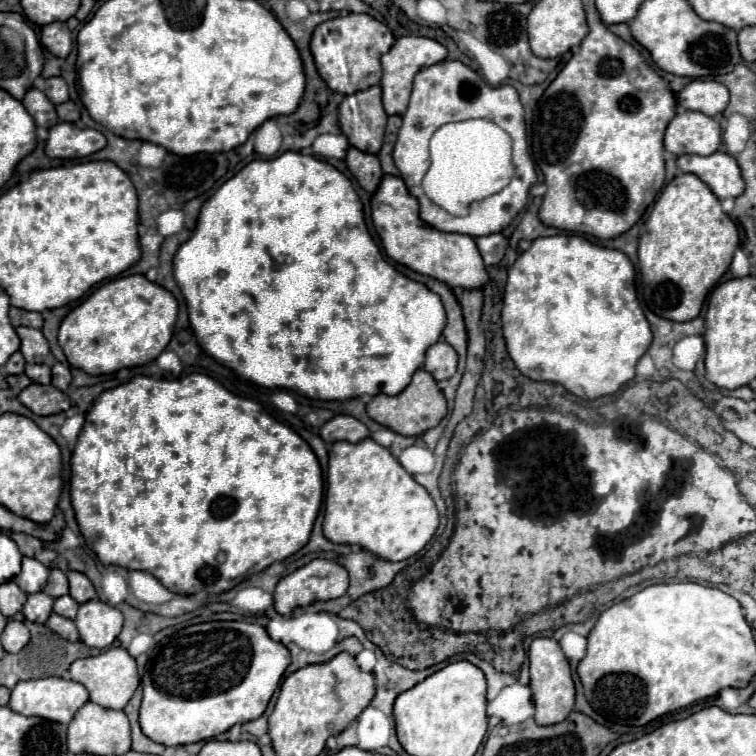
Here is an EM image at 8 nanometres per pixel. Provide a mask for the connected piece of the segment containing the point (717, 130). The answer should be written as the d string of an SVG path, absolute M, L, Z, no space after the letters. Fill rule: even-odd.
M681 112L665 130L665 150L683 156L699 154L709 156L721 146L721 126L717 120L703 112Z

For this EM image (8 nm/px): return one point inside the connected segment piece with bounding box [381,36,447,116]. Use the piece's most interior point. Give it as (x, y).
(409, 54)

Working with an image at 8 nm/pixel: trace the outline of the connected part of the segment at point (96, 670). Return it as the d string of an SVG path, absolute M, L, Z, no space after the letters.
M123 646L109 648L107 652L103 652L99 656L75 660L69 668L69 676L71 676L71 680L81 682L89 690L89 700L93 704L99 704L103 708L113 708L113 710L123 710L139 686L139 674L137 674L135 658L129 656L129 652Z

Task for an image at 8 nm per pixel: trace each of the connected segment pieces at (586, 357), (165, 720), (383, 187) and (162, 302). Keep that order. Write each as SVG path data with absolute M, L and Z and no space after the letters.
M557 234L557 236L545 236L545 238L533 240L531 248L525 250L515 260L515 264L509 268L509 278L507 278L507 286L505 286L505 298L503 298L503 312L501 312L503 336L505 336L505 342L507 342L509 356L513 358L517 370L521 370L521 374L525 374L531 380L561 384L569 392L573 392L575 396L579 396L583 400L595 400L599 396L617 394L627 382L633 380L635 364L647 352L647 348L651 346L651 340L653 340L649 322L647 322L647 318L645 318L645 314L643 314L643 310L639 306L633 282L635 282L635 268L633 268L633 264L629 262L629 258L621 250L597 246L591 240L587 240L583 236L575 236L575 234Z
M205 622L181 628L169 638L163 638L155 650L155 656L147 664L143 676L143 702L141 702L141 730L153 742L165 746L179 746L215 738L227 732L235 724L245 724L259 718L273 692L281 684L281 676L291 662L289 650L269 638L267 630L249 622Z
M385 174L379 188L371 198L371 220L381 238L381 244L387 256L399 264L409 266L415 272L433 276L445 282L449 288L457 286L477 286L481 288L487 282L487 272L481 262L477 244L467 234L441 232L419 218L419 202L407 192L405 182L399 176Z
M141 274L121 276L121 278L113 278L101 284L97 290L91 292L89 298L85 298L75 310L71 310L65 316L59 328L59 346L63 348L73 368L79 368L93 376L113 374L121 368L133 368L133 366L153 362L169 344L173 336L175 320L177 320L177 300L173 298L169 290L165 290L159 284L149 282Z

